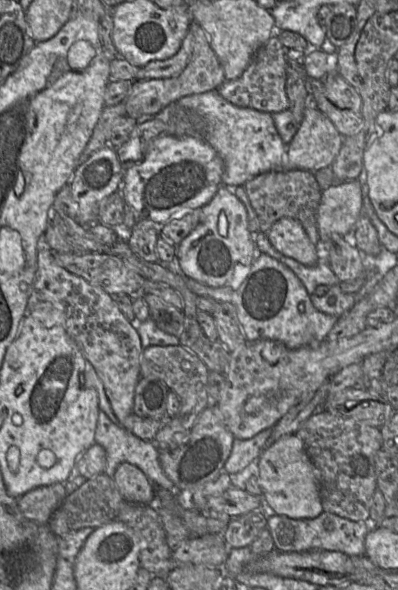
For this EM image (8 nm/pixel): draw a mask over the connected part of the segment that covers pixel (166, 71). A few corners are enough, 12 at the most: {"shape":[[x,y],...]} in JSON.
{"shape":[[188,31],[179,51],[139,68],[137,81],[170,78],[187,65],[193,35]]}

